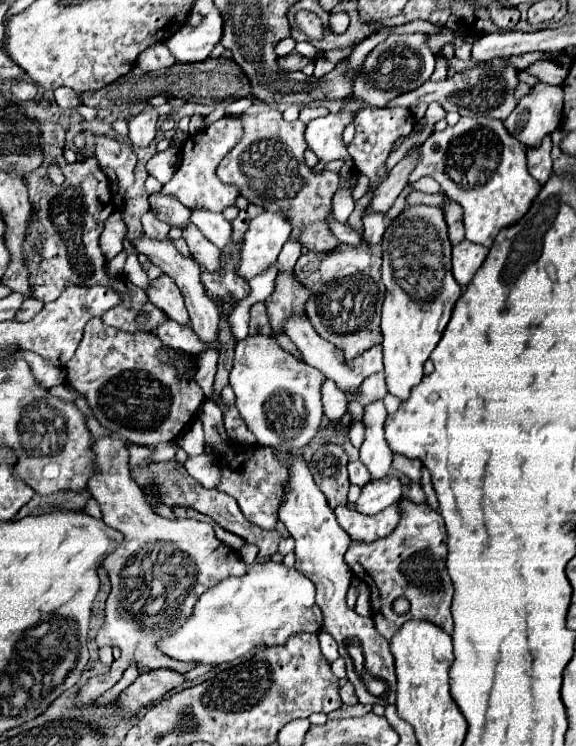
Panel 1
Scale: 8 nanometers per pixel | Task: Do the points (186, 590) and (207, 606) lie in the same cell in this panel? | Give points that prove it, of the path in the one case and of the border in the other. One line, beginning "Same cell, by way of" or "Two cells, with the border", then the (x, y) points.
Two cells, with the border (184, 623), (193, 613), (193, 608), (196, 606), (197, 600), (200, 599), (200, 595), (209, 591), (220, 581)

